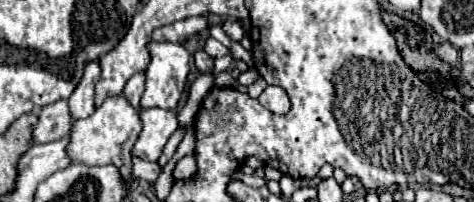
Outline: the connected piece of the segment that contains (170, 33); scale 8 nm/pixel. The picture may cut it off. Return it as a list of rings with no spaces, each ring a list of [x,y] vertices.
[[[199,16],[199,18],[185,18],[185,20],[177,20],[177,22],[171,22],[171,24],[165,24],[161,28],[155,28],[151,38],[161,42],[161,40],[167,40],[167,42],[185,42],[189,36],[193,36],[195,32],[201,32],[207,28],[207,18]]]

